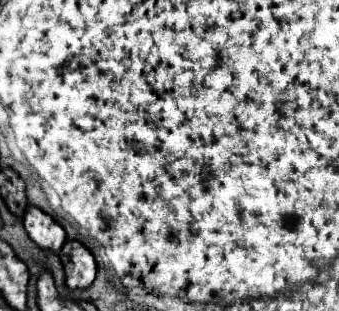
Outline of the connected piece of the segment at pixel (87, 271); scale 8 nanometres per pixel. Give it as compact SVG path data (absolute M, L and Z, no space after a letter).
M67 241L61 247L59 257L65 267L69 289L87 289L93 283L97 265L87 247L83 247L79 241Z

